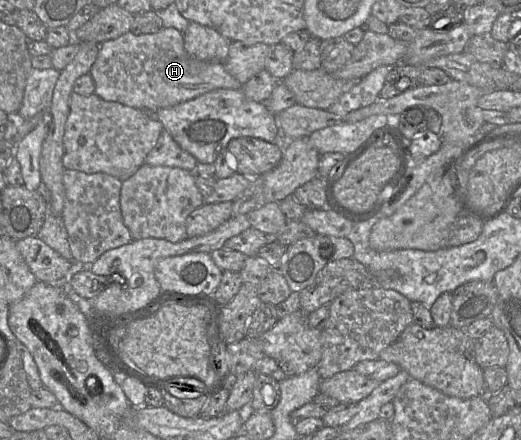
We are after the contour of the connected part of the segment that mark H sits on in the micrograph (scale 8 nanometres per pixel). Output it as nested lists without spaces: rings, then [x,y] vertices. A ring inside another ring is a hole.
[[[171,27],[142,35],[129,31],[101,43],[88,74],[95,83],[95,95],[149,113],[173,107],[214,89],[239,90],[243,86],[226,71],[223,62],[191,57],[184,48],[183,32]]]

